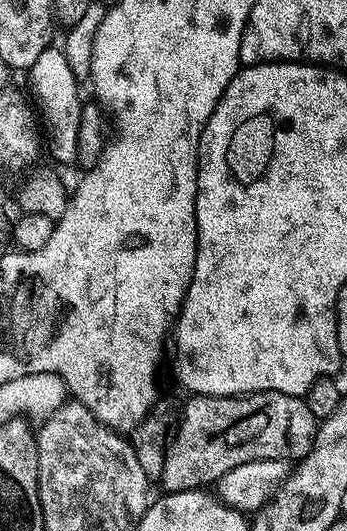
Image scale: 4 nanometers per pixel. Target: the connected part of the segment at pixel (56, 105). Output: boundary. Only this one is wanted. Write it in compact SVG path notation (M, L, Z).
M58 44L44 48L44 52L36 56L36 64L30 66L28 77L30 77L30 94L34 97L32 106L40 119L45 141L46 138L50 141L51 156L58 162L77 163L80 112L84 98L83 95L78 95L80 78L72 72L65 49Z

